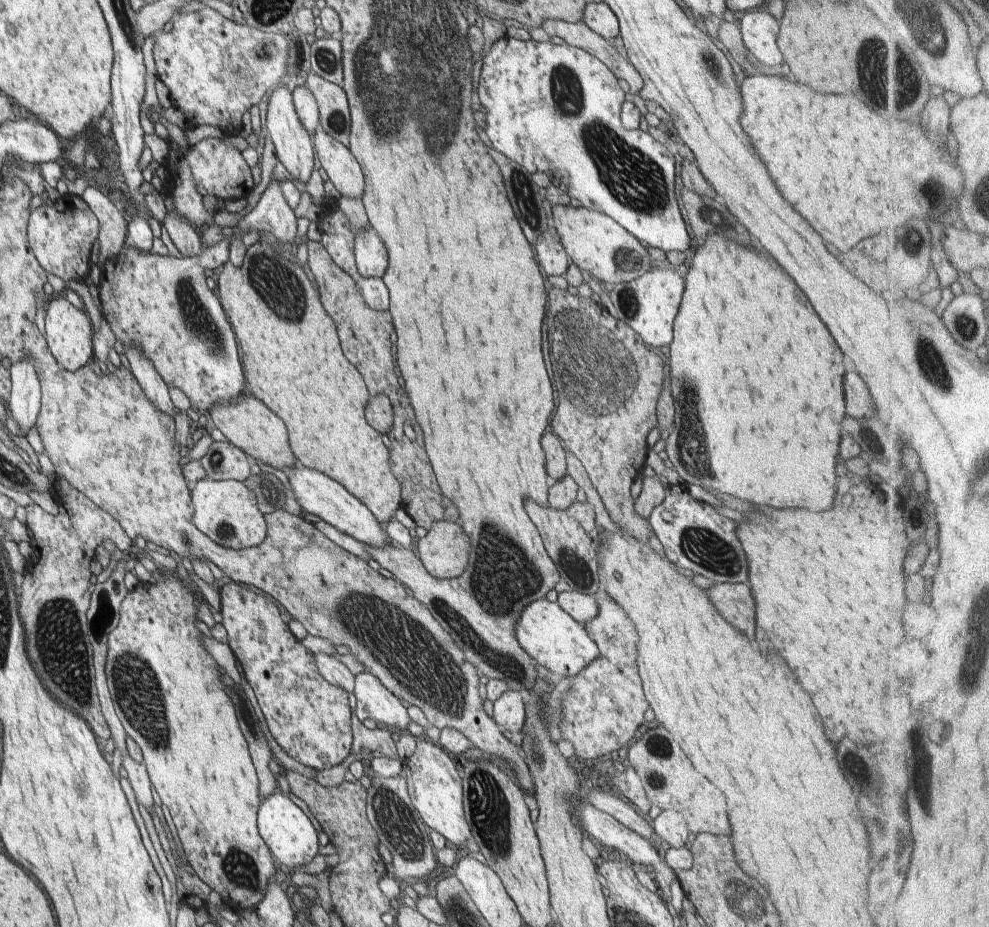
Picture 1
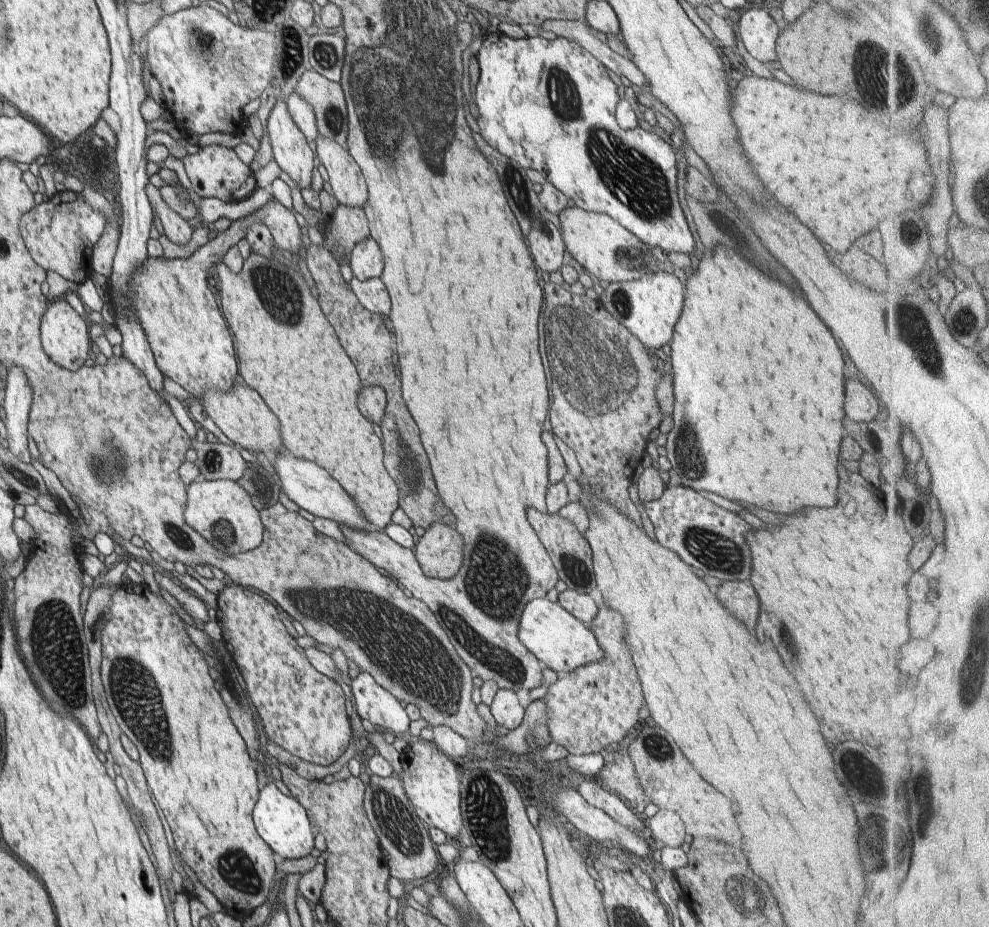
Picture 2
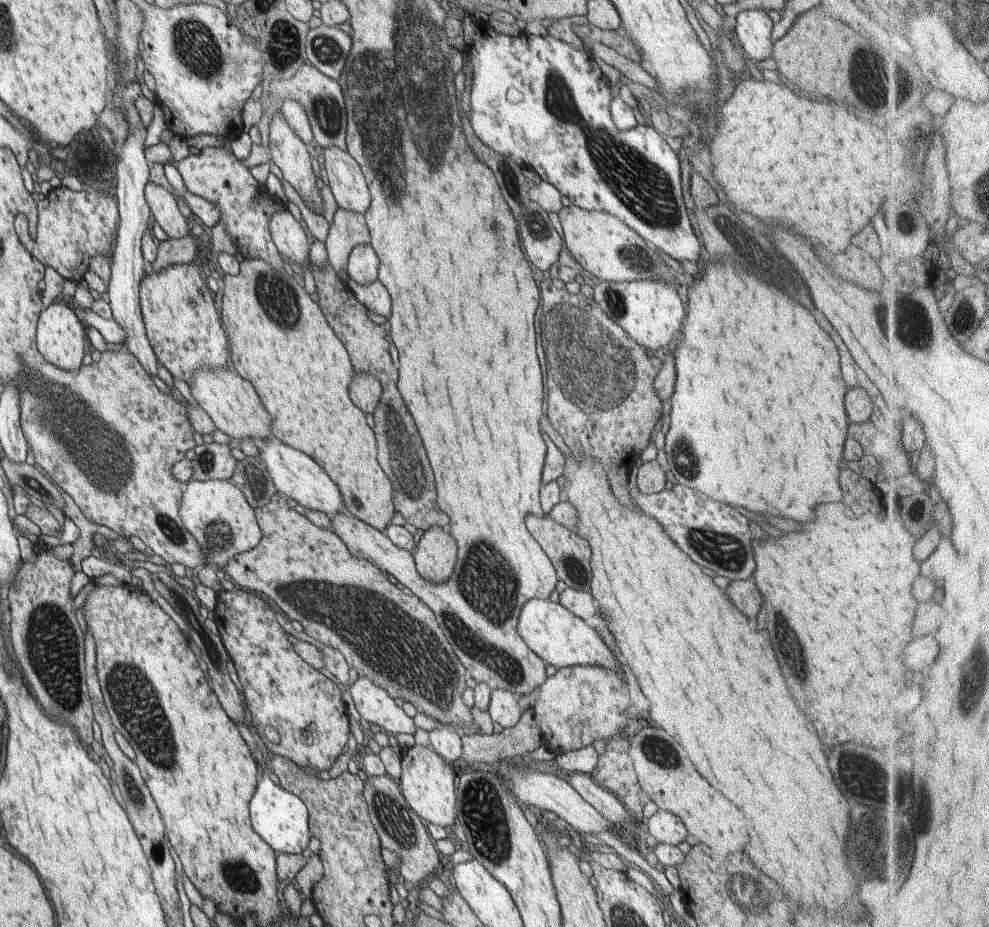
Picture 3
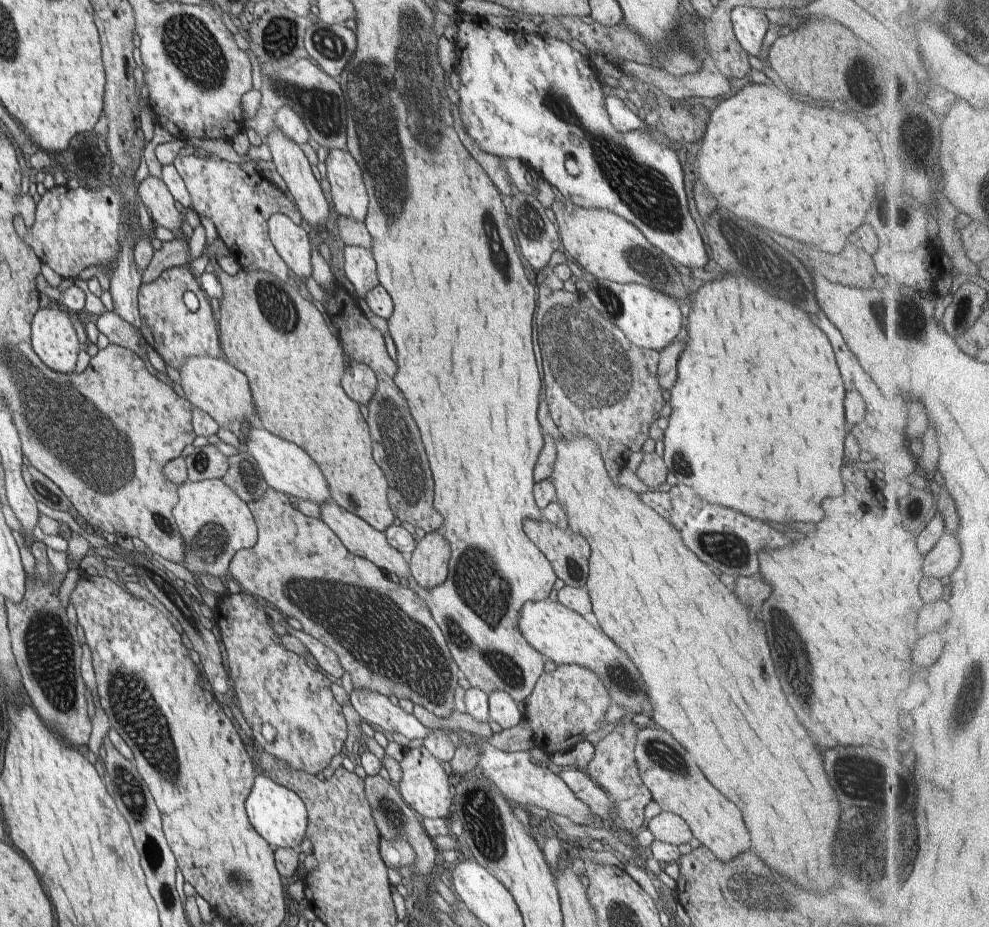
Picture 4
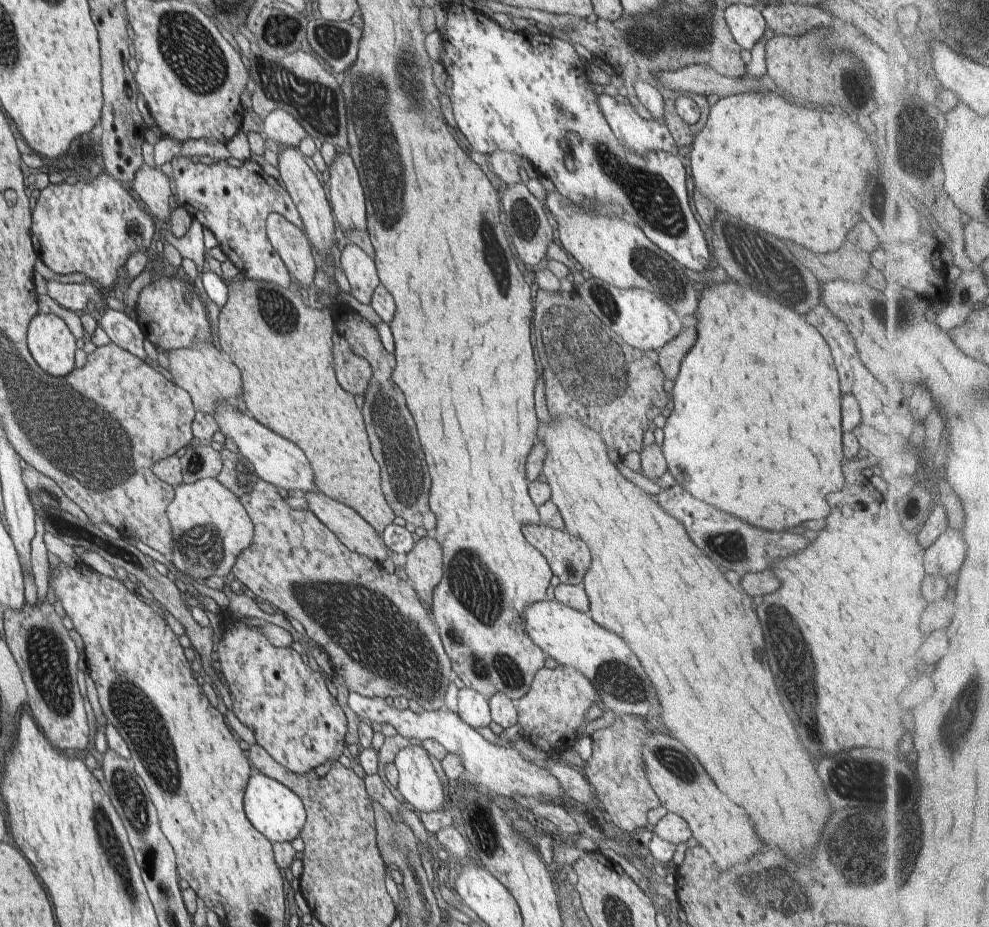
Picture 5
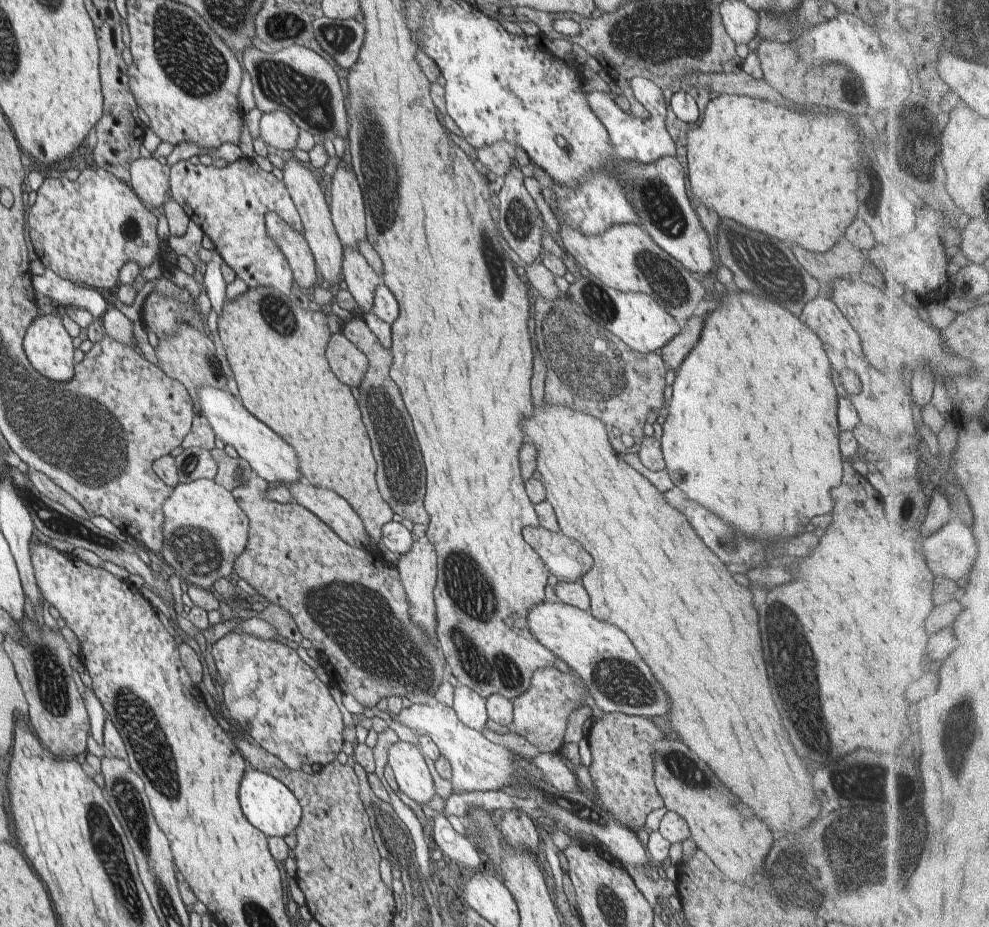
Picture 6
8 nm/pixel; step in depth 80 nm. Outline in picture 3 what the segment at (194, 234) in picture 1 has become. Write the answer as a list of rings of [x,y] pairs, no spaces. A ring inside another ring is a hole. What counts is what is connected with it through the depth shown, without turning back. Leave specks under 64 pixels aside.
[[[149,180],[145,186],[145,199],[151,210],[152,222],[158,222],[170,239],[181,239],[191,234],[191,220],[180,213],[177,199],[166,188]]]

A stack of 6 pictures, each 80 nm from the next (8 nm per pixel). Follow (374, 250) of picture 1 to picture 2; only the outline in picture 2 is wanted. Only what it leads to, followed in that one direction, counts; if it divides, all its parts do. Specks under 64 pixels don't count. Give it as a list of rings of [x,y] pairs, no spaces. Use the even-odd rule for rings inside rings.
[[[371,236],[363,241],[358,241],[352,248],[349,257],[351,258],[349,266],[353,276],[358,280],[368,280],[382,274],[384,256]]]

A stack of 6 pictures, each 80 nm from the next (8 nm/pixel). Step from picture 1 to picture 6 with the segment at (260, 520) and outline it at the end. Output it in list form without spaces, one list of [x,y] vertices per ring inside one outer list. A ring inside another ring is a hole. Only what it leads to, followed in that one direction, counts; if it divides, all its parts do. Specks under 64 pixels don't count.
[[[201,478],[189,483],[178,483],[172,494],[163,502],[163,551],[160,559],[176,570],[182,581],[195,584],[203,589],[211,588],[219,578],[228,578],[236,558],[244,552],[249,539],[249,520],[240,508],[234,495],[214,479]]]

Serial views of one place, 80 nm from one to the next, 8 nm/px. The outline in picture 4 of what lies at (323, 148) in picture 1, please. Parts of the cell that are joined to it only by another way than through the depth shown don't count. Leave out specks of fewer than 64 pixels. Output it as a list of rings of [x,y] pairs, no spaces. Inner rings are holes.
[[[332,149],[325,160],[331,184],[334,211],[339,216],[364,222],[369,209],[369,194],[364,186],[362,170],[348,150]]]

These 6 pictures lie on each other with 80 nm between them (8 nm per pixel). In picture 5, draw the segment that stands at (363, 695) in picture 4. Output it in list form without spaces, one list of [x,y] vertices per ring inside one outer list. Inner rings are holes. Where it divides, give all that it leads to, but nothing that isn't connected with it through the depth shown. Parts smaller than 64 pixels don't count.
[[[350,691],[348,706],[358,715],[361,721],[368,724],[390,724],[398,734],[406,738],[418,738],[420,741],[427,739],[436,740],[447,753],[457,755],[461,758],[464,772],[460,774],[457,785],[471,785],[490,791],[494,796],[502,795],[512,799],[512,796],[523,796],[539,800],[546,805],[562,805],[566,792],[562,790],[560,782],[556,780],[542,763],[524,760],[520,752],[514,747],[495,745],[485,740],[476,730],[466,725],[456,712],[447,707],[438,710],[425,710],[415,713],[412,710],[397,710],[394,706],[382,704],[383,700],[378,698],[364,698],[363,695]]]

